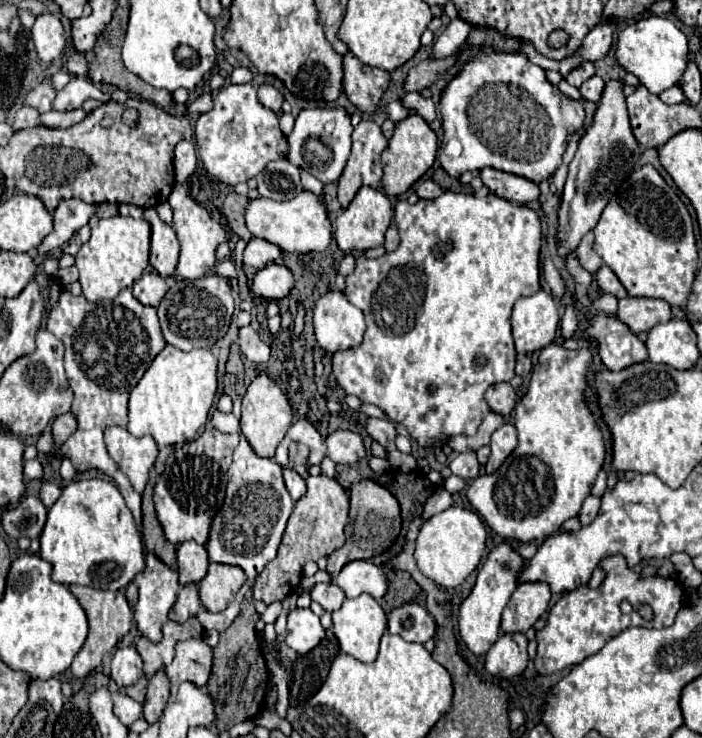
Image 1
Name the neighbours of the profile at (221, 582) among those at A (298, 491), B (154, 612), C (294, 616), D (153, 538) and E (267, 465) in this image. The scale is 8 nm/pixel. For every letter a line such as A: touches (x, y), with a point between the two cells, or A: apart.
A: apart
B: apart
C: apart
D: apart
E: touches (233, 564)

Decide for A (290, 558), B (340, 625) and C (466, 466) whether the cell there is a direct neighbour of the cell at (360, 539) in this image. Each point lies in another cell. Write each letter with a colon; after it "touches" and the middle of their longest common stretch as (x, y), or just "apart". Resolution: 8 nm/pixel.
A: touches (337, 548)
B: apart
C: apart

